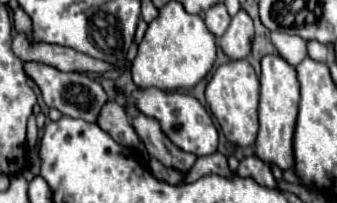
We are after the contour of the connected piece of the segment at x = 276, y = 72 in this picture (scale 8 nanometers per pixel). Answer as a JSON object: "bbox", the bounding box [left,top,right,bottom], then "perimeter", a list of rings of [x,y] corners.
{"bbox":[255,53,299,171],"perimeter":[[[277,53],[263,57],[261,61],[261,101],[259,101],[259,135],[255,143],[255,155],[267,163],[275,165],[281,171],[295,165],[295,155],[291,141],[295,137],[295,117],[299,107],[299,83],[295,69],[281,59]]]}

